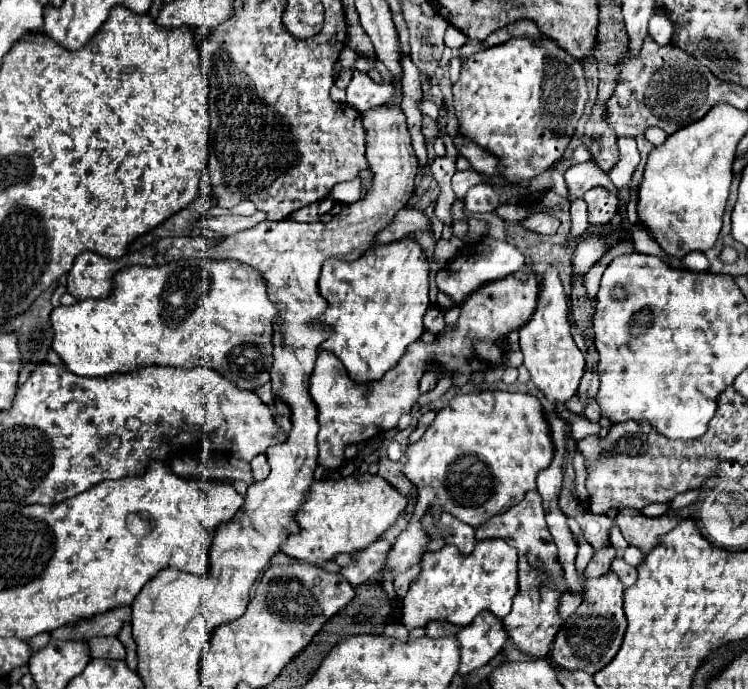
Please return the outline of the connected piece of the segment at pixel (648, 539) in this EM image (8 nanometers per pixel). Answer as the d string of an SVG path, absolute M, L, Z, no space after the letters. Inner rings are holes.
M625 508L619 510L615 522L619 524L625 540L637 546L641 552L649 552L659 538L659 518L647 518L641 510Z

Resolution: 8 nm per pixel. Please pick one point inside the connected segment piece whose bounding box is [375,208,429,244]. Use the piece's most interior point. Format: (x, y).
(407, 221)

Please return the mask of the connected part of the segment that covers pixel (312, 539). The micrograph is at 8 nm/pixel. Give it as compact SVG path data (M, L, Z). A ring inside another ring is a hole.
M353 474L337 480L315 480L305 504L297 512L297 524L303 532L291 534L281 544L281 552L309 564L323 564L339 552L351 554L355 550L363 550L389 526L393 526L405 506L407 496L403 496L379 474Z

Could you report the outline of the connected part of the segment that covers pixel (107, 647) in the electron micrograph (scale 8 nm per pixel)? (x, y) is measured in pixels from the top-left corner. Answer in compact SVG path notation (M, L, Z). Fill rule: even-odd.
M101 636L89 640L91 658L125 658L125 646L119 642L117 636Z

